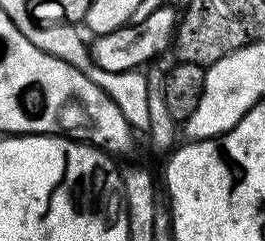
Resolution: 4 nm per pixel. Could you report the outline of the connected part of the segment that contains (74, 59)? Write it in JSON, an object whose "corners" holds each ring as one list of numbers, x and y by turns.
{"corners":[[35,21,24,22,26,28,30,28,30,37,38,48,42,48,50,56,58,56,62,60,66,60,74,68,78,68,90,80,94,80,94,84,98,84,98,88,102,88,114,100,114,104,118,104,118,108,122,112,125,123,129,127,137,126,138,129,147,131,151,124,150,114,150,91,148,92,148,82,143,78,140,70,127,70,126,72,106,72,102,68,98,68,92,62,92,55,86,42,80,39,80,34,75,25,63,24,64,26,41,26]]}

